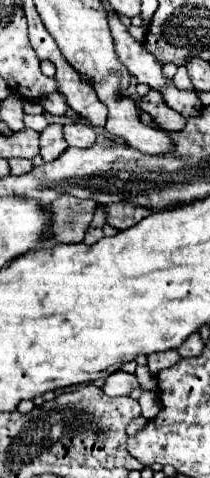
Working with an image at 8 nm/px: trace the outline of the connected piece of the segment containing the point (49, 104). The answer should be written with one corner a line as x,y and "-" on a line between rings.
49,94
41,98
41,104
45,106
45,112
57,114
57,116
63,116
69,110
69,104
65,104
65,96
61,94

